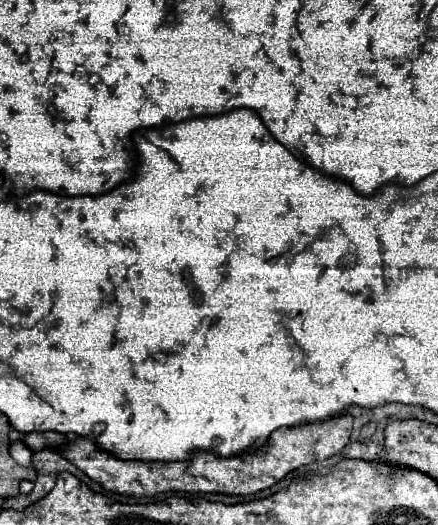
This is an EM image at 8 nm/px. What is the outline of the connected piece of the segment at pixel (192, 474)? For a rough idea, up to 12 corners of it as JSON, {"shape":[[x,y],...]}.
{"shape":[[352,416],[278,428],[254,452],[118,460],[68,434],[56,450],[106,490],[246,496],[350,442]]}

